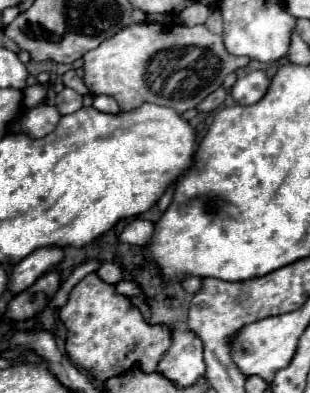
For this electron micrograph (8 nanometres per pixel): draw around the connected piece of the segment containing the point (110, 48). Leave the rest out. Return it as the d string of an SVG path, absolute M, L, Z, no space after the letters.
M129 24L127 28L119 30L115 36L107 38L103 44L93 48L83 56L83 82L91 90L93 96L107 94L113 96L121 110L133 110L145 102L153 102L159 106L175 108L177 112L185 112L189 108L195 108L203 98L207 98L215 88L219 88L225 80L225 76L233 70L245 68L251 60L247 56L231 56L221 36L209 32L205 26L183 26L183 24Z

